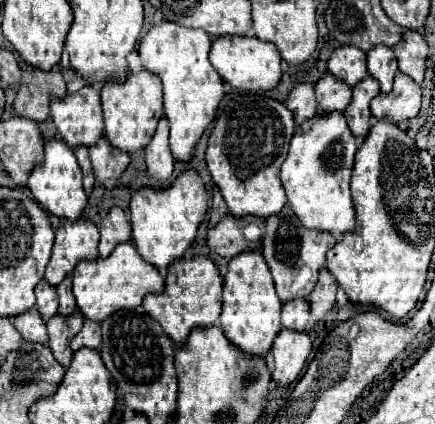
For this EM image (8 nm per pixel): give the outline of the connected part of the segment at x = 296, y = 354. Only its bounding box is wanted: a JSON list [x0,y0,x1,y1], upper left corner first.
[271,329,311,387]

